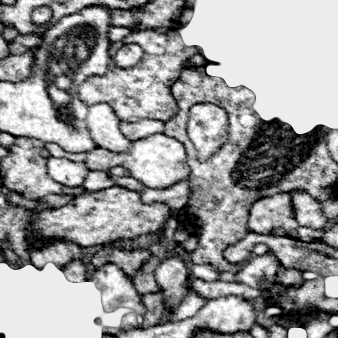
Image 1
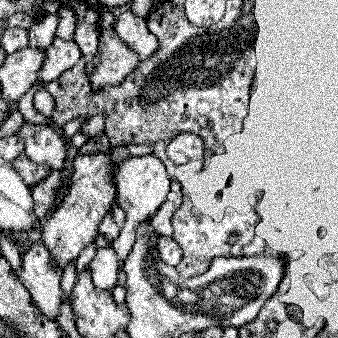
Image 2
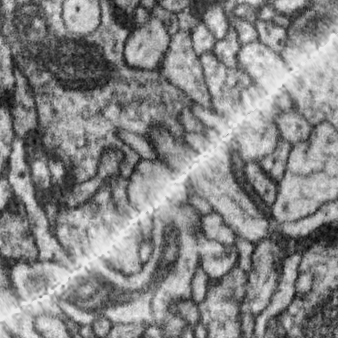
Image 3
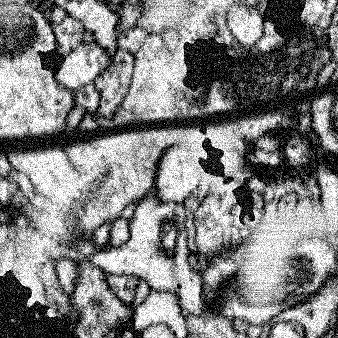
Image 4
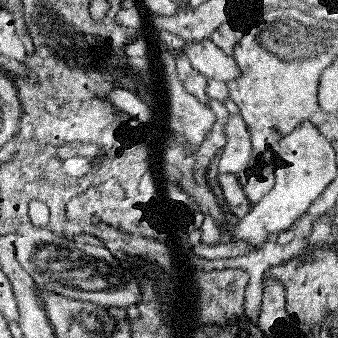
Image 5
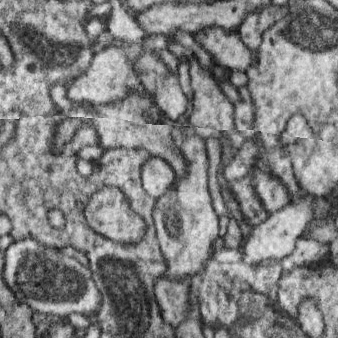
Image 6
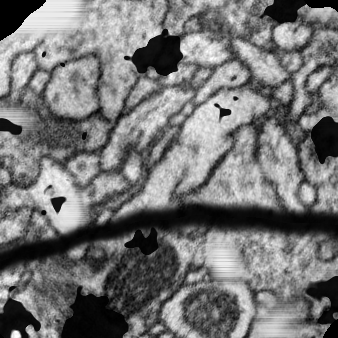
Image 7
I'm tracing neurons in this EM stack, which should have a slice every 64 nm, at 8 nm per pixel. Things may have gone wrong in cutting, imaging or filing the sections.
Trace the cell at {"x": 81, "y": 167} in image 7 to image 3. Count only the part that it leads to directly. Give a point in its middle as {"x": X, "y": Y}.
{"x": 273, "y": 166}

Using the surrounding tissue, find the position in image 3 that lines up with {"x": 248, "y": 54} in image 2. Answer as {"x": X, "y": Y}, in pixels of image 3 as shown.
{"x": 41, "y": 64}

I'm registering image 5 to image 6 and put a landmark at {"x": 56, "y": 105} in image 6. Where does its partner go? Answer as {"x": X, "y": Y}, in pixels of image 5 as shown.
{"x": 86, "y": 100}

